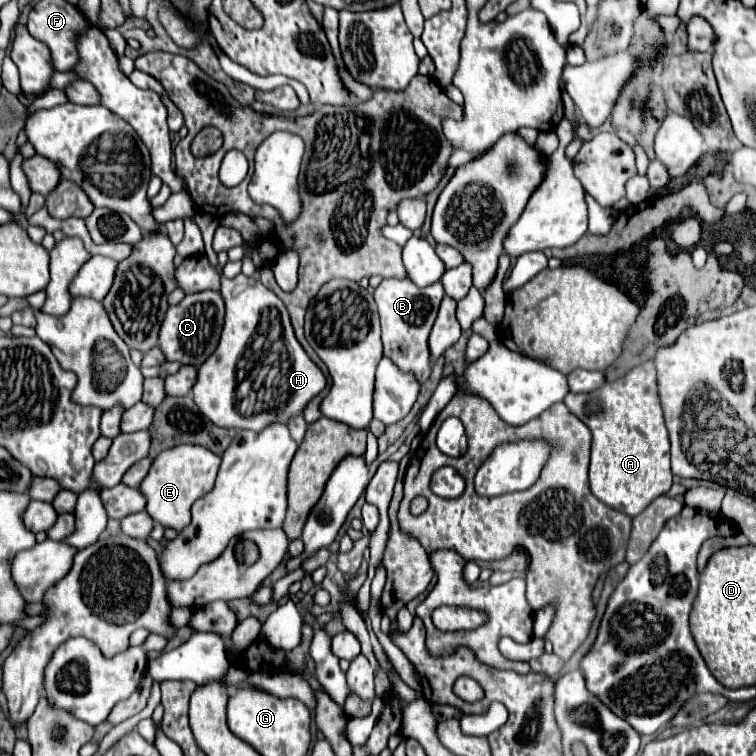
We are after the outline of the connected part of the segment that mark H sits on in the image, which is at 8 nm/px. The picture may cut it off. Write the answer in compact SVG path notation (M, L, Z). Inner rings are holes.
M237 275L235 279L221 277L221 295L227 307L225 327L217 349L199 367L193 401L217 427L251 429L259 433L259 429L271 423L287 425L327 387L323 371L309 359L297 341L283 301L257 279L245 275ZM265 311L267 333L261 331Z

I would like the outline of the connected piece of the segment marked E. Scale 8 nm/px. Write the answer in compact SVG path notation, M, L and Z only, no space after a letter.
M177 445L159 453L151 465L151 471L139 487L147 499L145 511L163 527L173 527L175 531L181 531L189 525L191 505L213 489L219 465L221 457L199 445Z

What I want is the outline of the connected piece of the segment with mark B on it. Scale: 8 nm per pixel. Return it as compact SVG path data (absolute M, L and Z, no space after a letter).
M383 279L375 289L375 303L381 315L383 331L383 355L389 357L399 369L413 371L419 383L425 383L431 375L431 353L427 349L427 337L435 323L439 303L443 299L443 285L437 281L425 289L411 283L411 279Z

